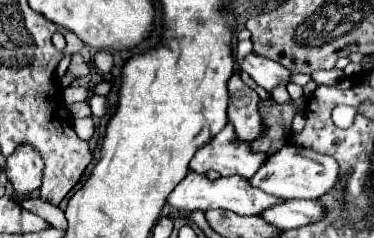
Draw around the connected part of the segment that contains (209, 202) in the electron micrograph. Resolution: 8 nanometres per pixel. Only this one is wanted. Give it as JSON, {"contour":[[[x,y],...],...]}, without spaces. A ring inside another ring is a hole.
{"contour":[[[189,172],[179,186],[175,186],[175,190],[169,194],[167,198],[169,206],[175,210],[183,210],[183,212],[193,212],[193,210],[209,210],[209,208],[223,208],[224,211],[235,212],[239,216],[261,216],[267,208],[273,208],[277,204],[283,204],[283,198],[271,196],[267,192],[263,192],[261,188],[253,188],[249,184],[249,180],[241,178],[241,176],[227,176],[227,178],[217,178],[217,180],[209,180],[205,174],[197,174],[197,172]]]}

